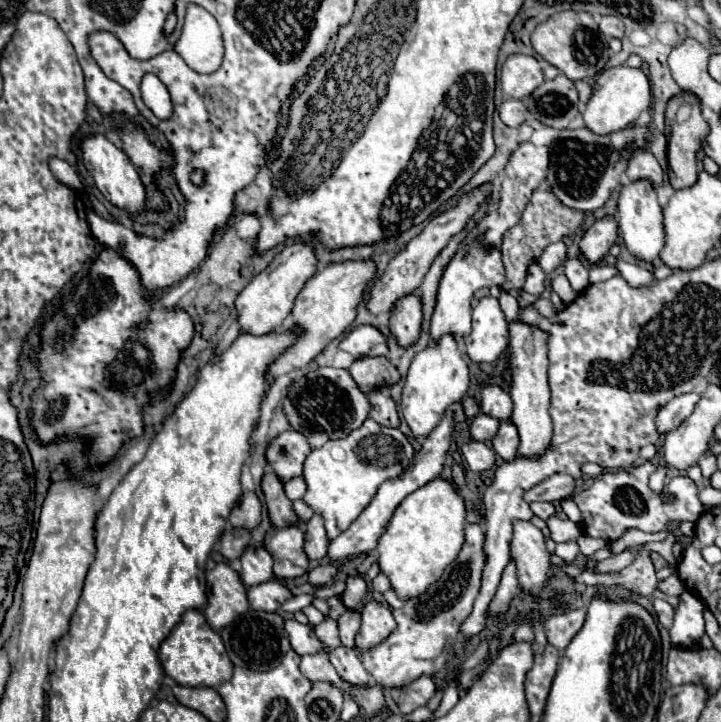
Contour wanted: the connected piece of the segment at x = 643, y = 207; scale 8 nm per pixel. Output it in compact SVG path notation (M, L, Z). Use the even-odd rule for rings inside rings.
M635 181L625 187L621 187L619 195L619 231L625 241L625 247L629 253L643 261L651 263L659 257L659 251L665 245L665 231L663 231L663 215L661 207L657 203L657 193L649 181Z

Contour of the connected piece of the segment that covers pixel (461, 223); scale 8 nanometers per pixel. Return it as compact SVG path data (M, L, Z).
M483 183L483 185L475 187L475 189L471 189L469 193L461 195L461 199L457 201L455 207L451 207L451 209L445 211L445 213L435 215L435 217L425 225L425 229L423 229L417 237L413 237L413 239L407 243L405 251L401 251L399 255L395 255L395 257L391 259L391 263L387 265L383 277L379 277L379 279L375 281L375 285L371 287L371 299L369 299L367 307L369 307L375 315L379 315L379 313L391 311L391 307L393 307L393 303L395 303L397 299L401 299L401 297L413 293L413 291L421 285L425 273L429 271L429 267L431 267L433 259L439 255L439 251L449 243L449 239L451 239L453 235L457 235L457 233L465 227L465 223L469 221L469 217L473 217L473 215L479 211L481 203L485 203L485 199L491 195L491 191L493 191L493 185L491 185L491 183Z

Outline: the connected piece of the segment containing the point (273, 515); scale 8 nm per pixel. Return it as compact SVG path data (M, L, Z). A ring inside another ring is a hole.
M265 473L263 475L263 493L265 493L265 503L269 509L269 519L275 527L291 527L297 521L295 509L291 505L291 501L287 499L285 491L283 491L283 483L279 481L279 477L275 473Z

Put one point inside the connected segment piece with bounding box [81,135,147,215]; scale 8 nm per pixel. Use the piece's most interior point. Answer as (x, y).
(115, 176)

